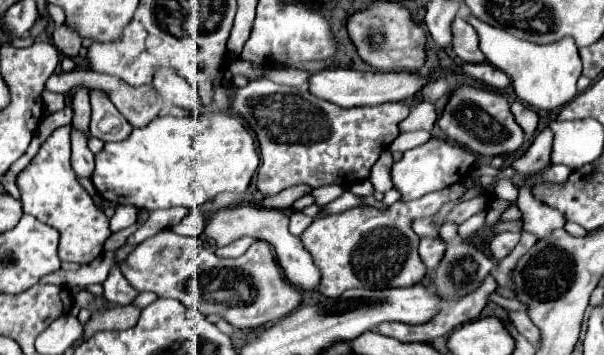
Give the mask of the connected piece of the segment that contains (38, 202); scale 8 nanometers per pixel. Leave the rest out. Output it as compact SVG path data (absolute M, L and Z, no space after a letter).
M70 126L54 130L54 134L40 146L32 162L16 176L16 186L22 192L24 212L36 216L60 232L60 260L90 264L102 254L102 246L112 232L108 216L94 206L88 192L76 182L76 174L70 164L68 128Z

